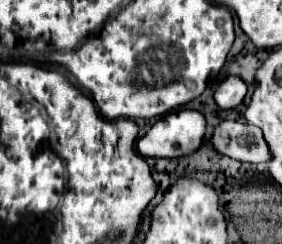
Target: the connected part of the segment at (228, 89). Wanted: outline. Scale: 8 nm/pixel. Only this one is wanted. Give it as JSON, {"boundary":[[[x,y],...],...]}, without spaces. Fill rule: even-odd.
{"boundary":[[[227,76],[215,90],[219,108],[237,108],[247,94],[247,84],[239,76]]]}

